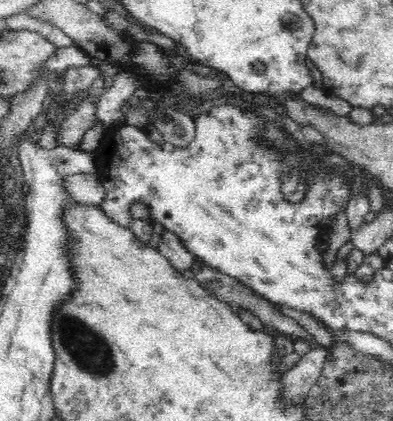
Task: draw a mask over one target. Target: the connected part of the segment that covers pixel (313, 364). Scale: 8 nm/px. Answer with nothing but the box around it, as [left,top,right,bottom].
[281,348,329,405]

